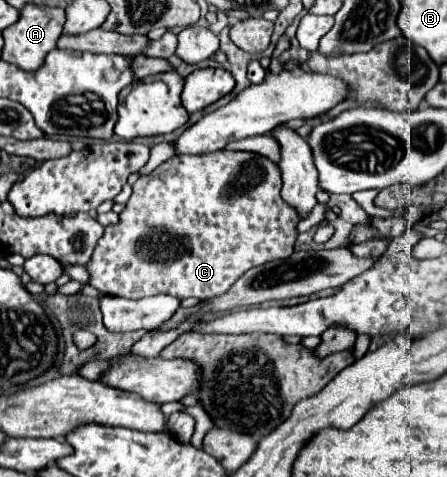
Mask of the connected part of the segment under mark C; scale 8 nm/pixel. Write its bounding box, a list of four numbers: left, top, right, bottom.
[89,151,301,299]

